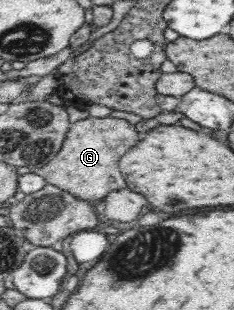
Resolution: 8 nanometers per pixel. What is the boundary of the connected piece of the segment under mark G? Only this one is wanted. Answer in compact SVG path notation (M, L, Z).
M88 117L76 123L72 123L66 133L63 145L58 154L45 165L34 168L46 184L56 186L76 199L93 202L104 200L112 190L126 188L126 182L122 178L122 172L118 168L120 158L136 146L140 140L140 134L130 122L120 118L95 118Z

